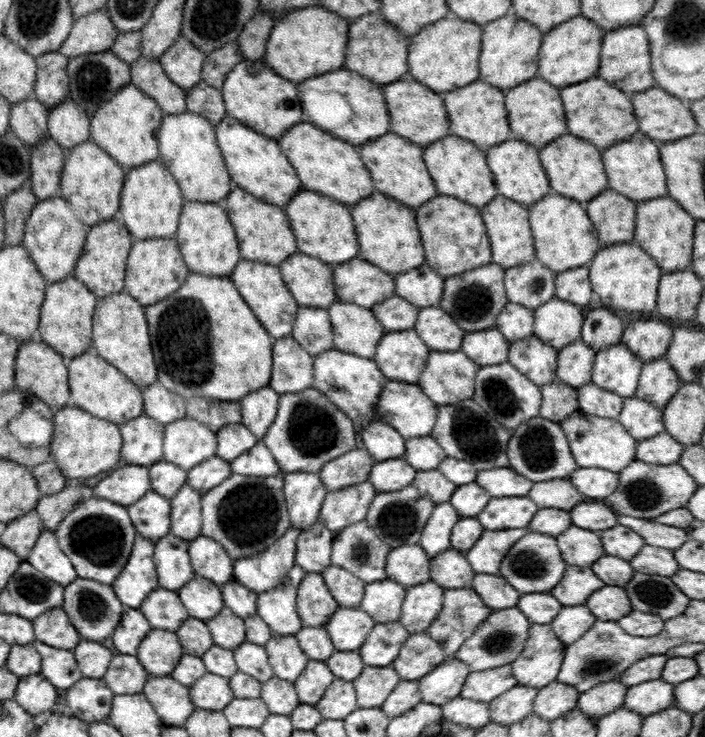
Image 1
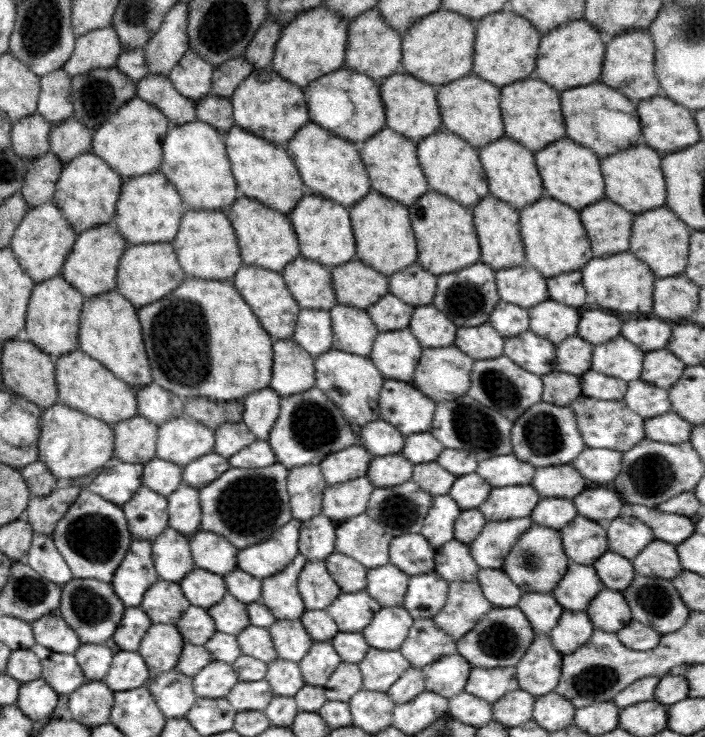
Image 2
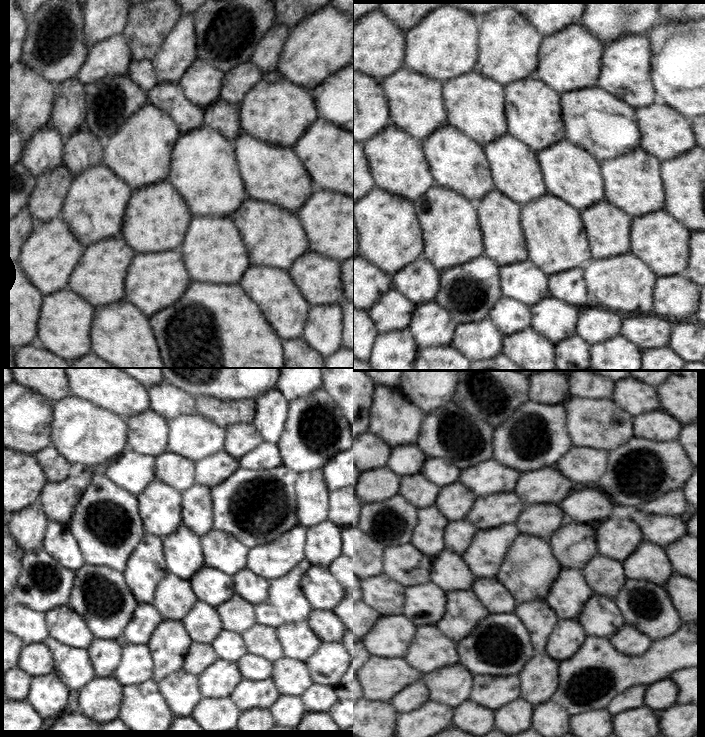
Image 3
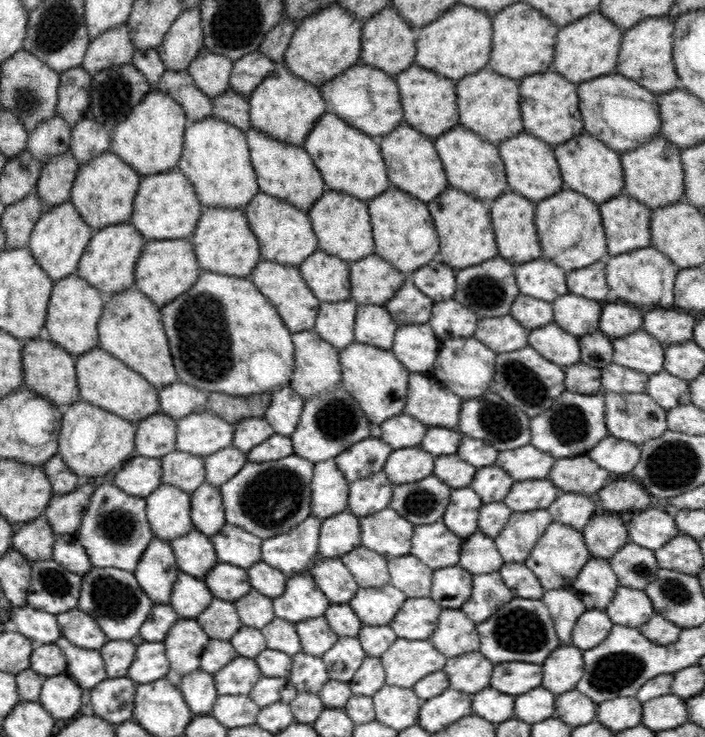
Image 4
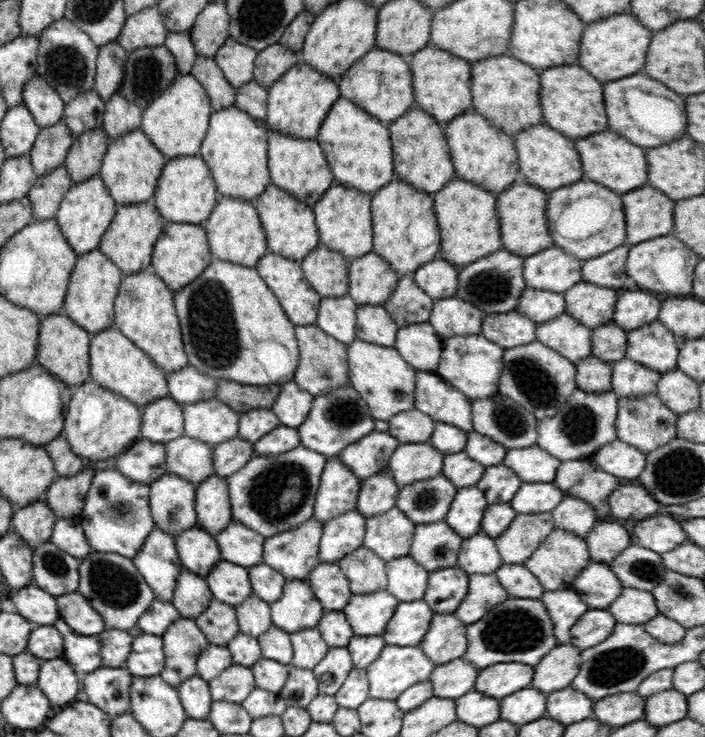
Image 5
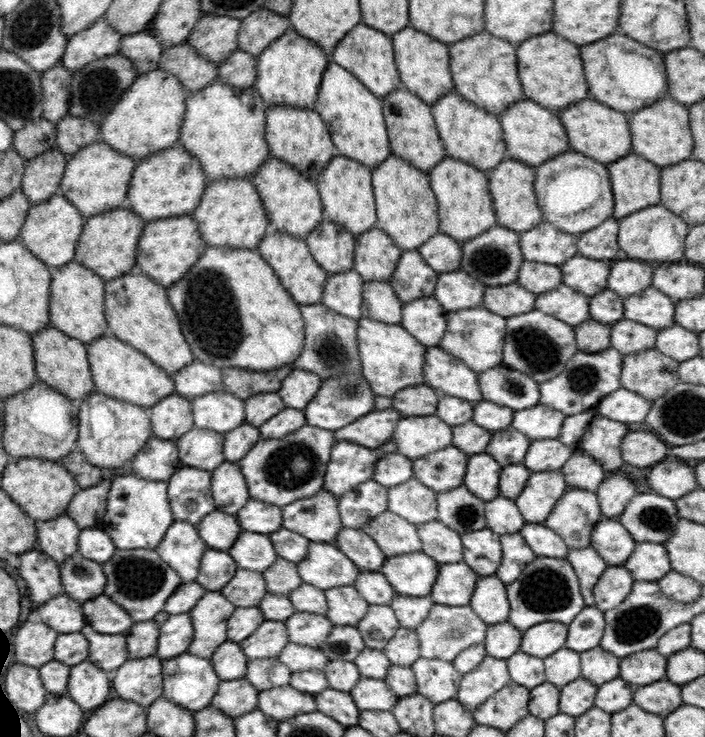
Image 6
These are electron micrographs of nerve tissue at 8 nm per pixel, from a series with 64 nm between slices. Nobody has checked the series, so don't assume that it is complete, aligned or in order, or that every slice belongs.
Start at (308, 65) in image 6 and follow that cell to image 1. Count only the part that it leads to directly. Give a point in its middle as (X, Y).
(254, 95)

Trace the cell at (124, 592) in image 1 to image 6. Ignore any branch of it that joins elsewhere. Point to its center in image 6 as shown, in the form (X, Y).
(180, 546)

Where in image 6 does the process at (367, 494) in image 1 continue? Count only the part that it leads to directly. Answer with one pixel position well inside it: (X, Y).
(394, 469)

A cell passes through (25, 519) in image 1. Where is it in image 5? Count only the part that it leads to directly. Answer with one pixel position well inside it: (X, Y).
(34, 525)

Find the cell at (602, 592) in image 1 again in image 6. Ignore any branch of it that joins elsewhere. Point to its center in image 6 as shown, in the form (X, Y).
(648, 562)

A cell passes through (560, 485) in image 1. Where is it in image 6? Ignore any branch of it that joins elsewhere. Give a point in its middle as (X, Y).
(587, 433)

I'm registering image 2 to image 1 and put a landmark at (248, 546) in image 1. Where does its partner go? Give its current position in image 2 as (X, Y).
(249, 534)

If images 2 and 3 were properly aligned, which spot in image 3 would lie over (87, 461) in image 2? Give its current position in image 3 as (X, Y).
(101, 447)

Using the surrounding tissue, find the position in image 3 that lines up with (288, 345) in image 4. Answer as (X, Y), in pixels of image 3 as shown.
(277, 355)

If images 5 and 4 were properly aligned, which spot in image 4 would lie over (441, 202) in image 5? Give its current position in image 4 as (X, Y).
(437, 212)

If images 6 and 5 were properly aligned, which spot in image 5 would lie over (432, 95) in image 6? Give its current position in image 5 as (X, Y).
(445, 117)

